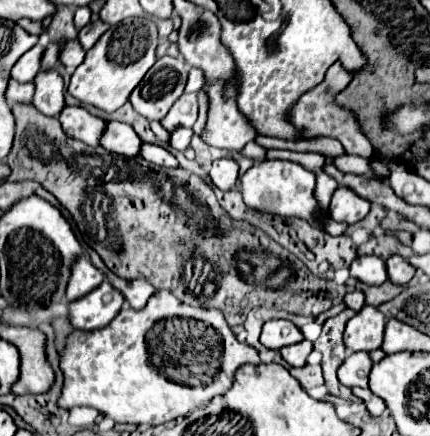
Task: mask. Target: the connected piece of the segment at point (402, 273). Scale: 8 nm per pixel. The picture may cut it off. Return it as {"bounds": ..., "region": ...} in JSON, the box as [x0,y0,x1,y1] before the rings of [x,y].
{"bounds":[386,256,414,284],"region":[[[390,256],[386,260],[386,268],[388,268],[388,280],[394,284],[408,284],[414,276],[414,266],[410,266],[402,256]]]}

